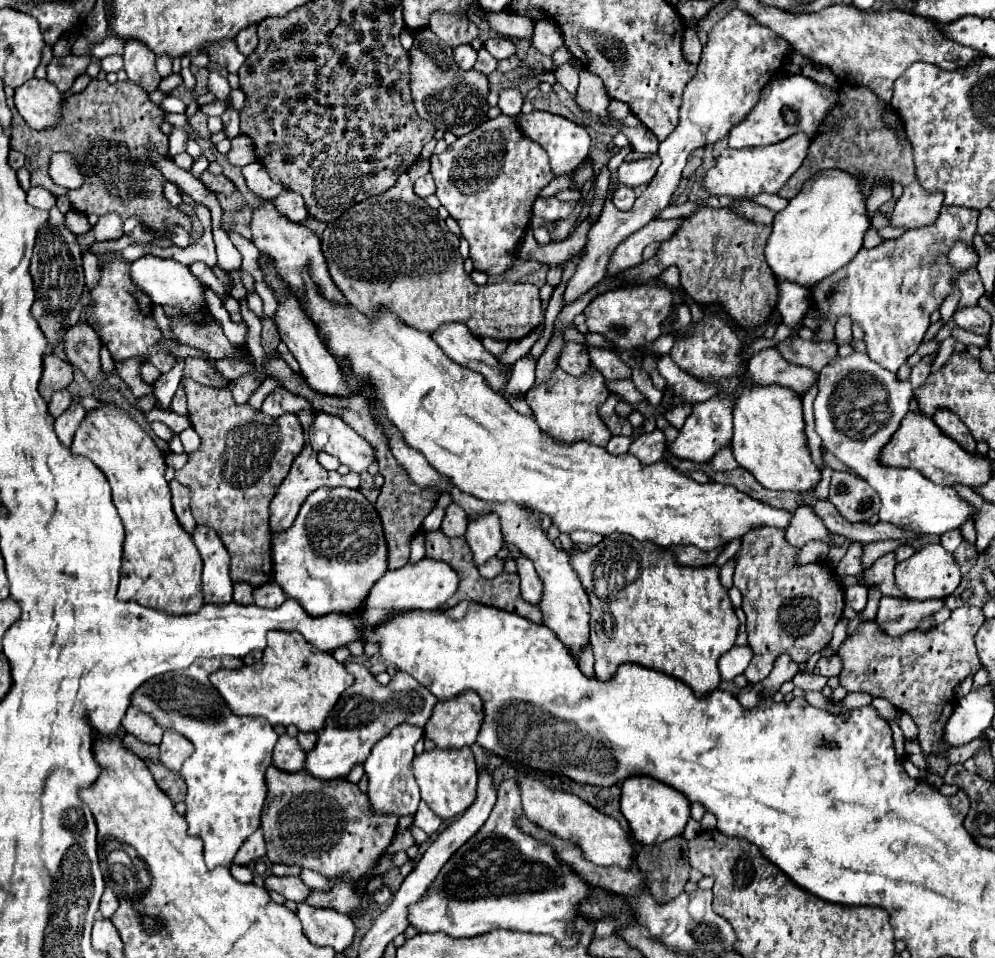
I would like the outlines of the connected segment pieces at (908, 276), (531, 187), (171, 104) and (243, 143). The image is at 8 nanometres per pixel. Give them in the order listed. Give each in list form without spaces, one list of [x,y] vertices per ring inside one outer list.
[[[942,206],[934,224],[908,230],[904,236],[886,240],[872,250],[860,248],[852,262],[812,288],[814,304],[824,316],[824,320],[818,320],[820,332],[816,332],[814,340],[834,340],[836,320],[842,314],[850,314],[864,328],[866,354],[890,372],[898,372],[906,358],[920,346],[920,338],[930,326],[930,314],[950,294],[954,270],[946,260],[948,250],[956,240],[972,244],[976,220],[978,210]]]
[[[500,114],[494,120],[488,120],[474,128],[470,134],[458,138],[440,156],[432,156],[430,162],[430,172],[436,180],[436,196],[450,212],[450,216],[458,222],[462,236],[468,240],[474,270],[486,272],[488,276],[504,274],[512,266],[520,240],[530,224],[534,200],[538,198],[540,190],[554,178],[554,174],[550,172],[548,154],[544,152],[544,148],[540,148],[540,144],[522,136],[514,118]]]
[[[166,96],[162,102],[160,102],[160,108],[164,108],[164,112],[184,112],[186,106],[182,100],[178,100],[176,96]]]
[[[236,136],[236,138],[232,140],[230,150],[226,152],[226,160],[228,160],[230,164],[234,164],[234,166],[240,166],[240,168],[246,166],[246,164],[250,164],[252,160],[256,160],[252,142],[248,142],[246,136]]]

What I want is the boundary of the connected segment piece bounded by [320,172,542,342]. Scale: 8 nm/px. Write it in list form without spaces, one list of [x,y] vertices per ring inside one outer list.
[[[406,172],[390,190],[354,204],[338,220],[330,222],[320,240],[330,278],[346,300],[360,312],[370,314],[378,304],[388,304],[388,308],[394,310],[408,326],[422,332],[434,332],[444,322],[462,322],[478,338],[490,336],[508,342],[528,336],[542,322],[542,302],[534,284],[500,282],[478,286],[472,282],[472,278],[464,272],[464,260],[458,252],[460,240],[448,230],[438,210],[432,210],[420,196],[414,194]]]

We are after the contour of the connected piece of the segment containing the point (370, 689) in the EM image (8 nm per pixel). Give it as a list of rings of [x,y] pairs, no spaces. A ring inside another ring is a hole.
[[[348,662],[346,670],[354,676],[354,684],[346,688],[346,692],[336,702],[332,714],[326,720],[324,730],[318,734],[318,744],[306,756],[306,772],[314,774],[322,780],[344,778],[356,764],[362,764],[368,758],[372,746],[388,736],[388,732],[400,724],[416,724],[424,728],[428,718],[432,716],[432,708],[438,702],[428,688],[424,688],[418,680],[408,676],[406,672],[396,672],[390,684],[382,686],[370,674],[370,670],[362,664]]]

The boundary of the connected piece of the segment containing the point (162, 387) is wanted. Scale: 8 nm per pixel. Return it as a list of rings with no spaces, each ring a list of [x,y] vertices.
[[[184,358],[176,359],[176,364],[170,372],[162,374],[160,380],[154,384],[154,396],[160,400],[162,408],[166,408],[168,412],[172,410],[170,408],[170,402],[172,402],[172,396],[174,392],[178,390],[180,386],[180,380],[182,380],[182,372],[184,372]]]

